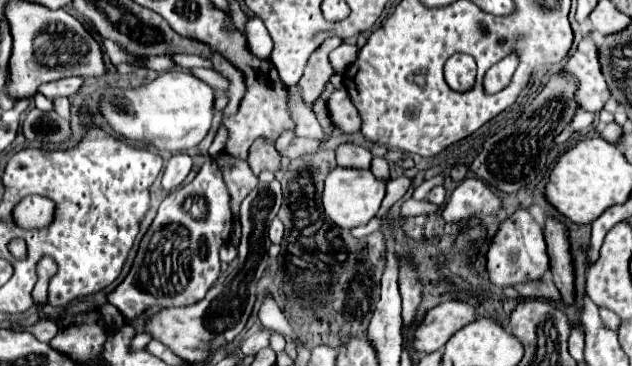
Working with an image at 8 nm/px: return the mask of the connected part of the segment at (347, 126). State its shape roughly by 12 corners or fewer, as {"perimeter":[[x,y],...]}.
{"perimeter":[[346,89],[336,90],[328,109],[344,133],[362,129]]}

